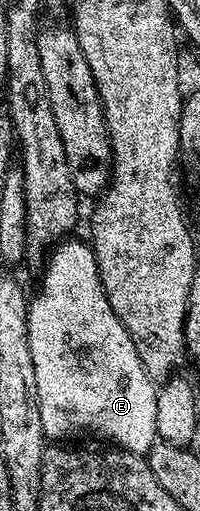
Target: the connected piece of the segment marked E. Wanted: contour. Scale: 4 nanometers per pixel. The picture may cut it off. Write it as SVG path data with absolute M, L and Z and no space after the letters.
M75 237L68 238L50 252L43 273L43 288L40 289L36 299L34 296L30 300L27 309L27 332L29 333L29 349L33 353L33 369L37 369L37 397L41 405L41 429L44 436L51 441L75 441L71 439L87 439L92 435L95 439L108 439L111 442L108 444L116 448L132 451L135 455L146 456L157 442L157 384L149 377L135 348L135 340L125 329L125 325L121 325L117 313L113 313L109 305L103 282L99 279L99 266L95 260L95 252L86 242L78 243Z

